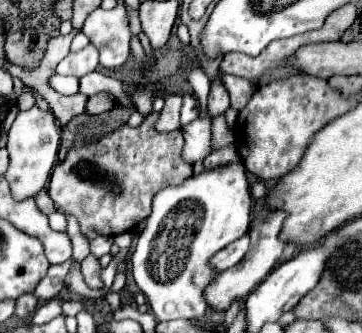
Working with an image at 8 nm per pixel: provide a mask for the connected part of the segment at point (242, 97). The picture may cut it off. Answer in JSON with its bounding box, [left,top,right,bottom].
[221,74,255,110]

